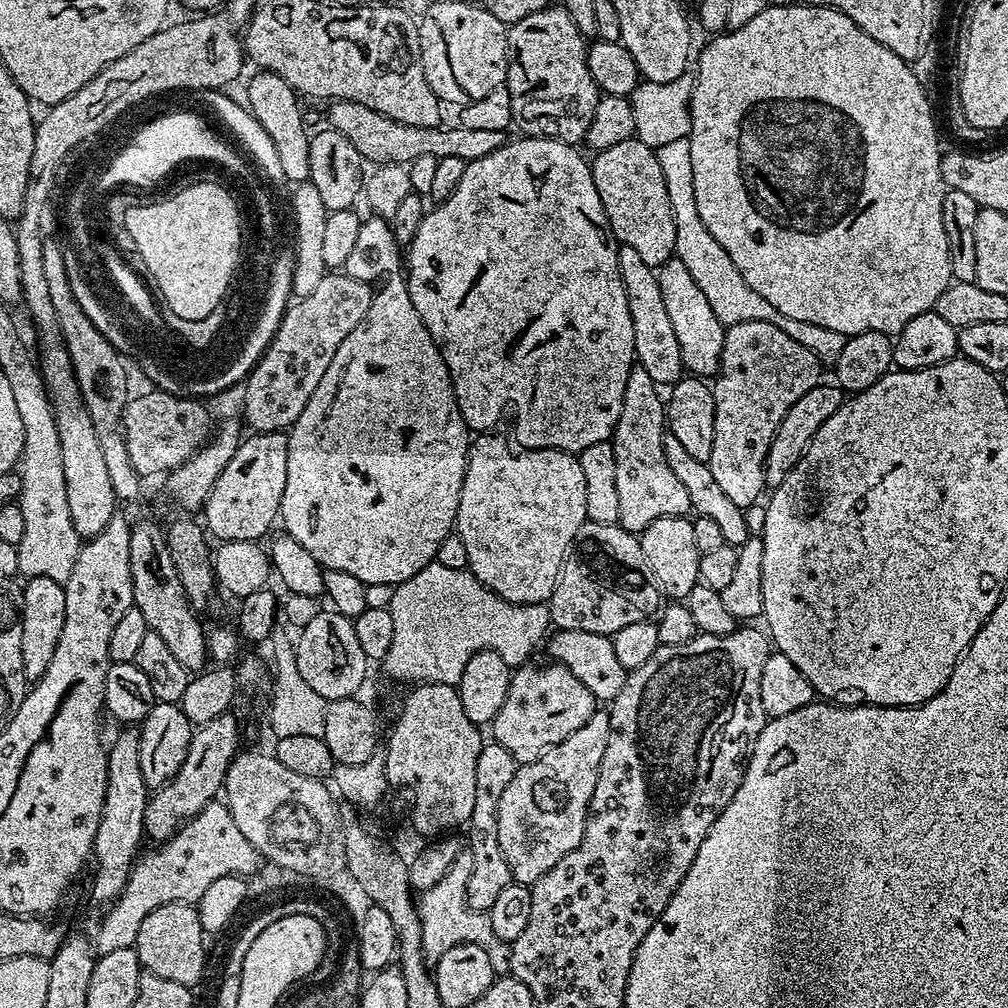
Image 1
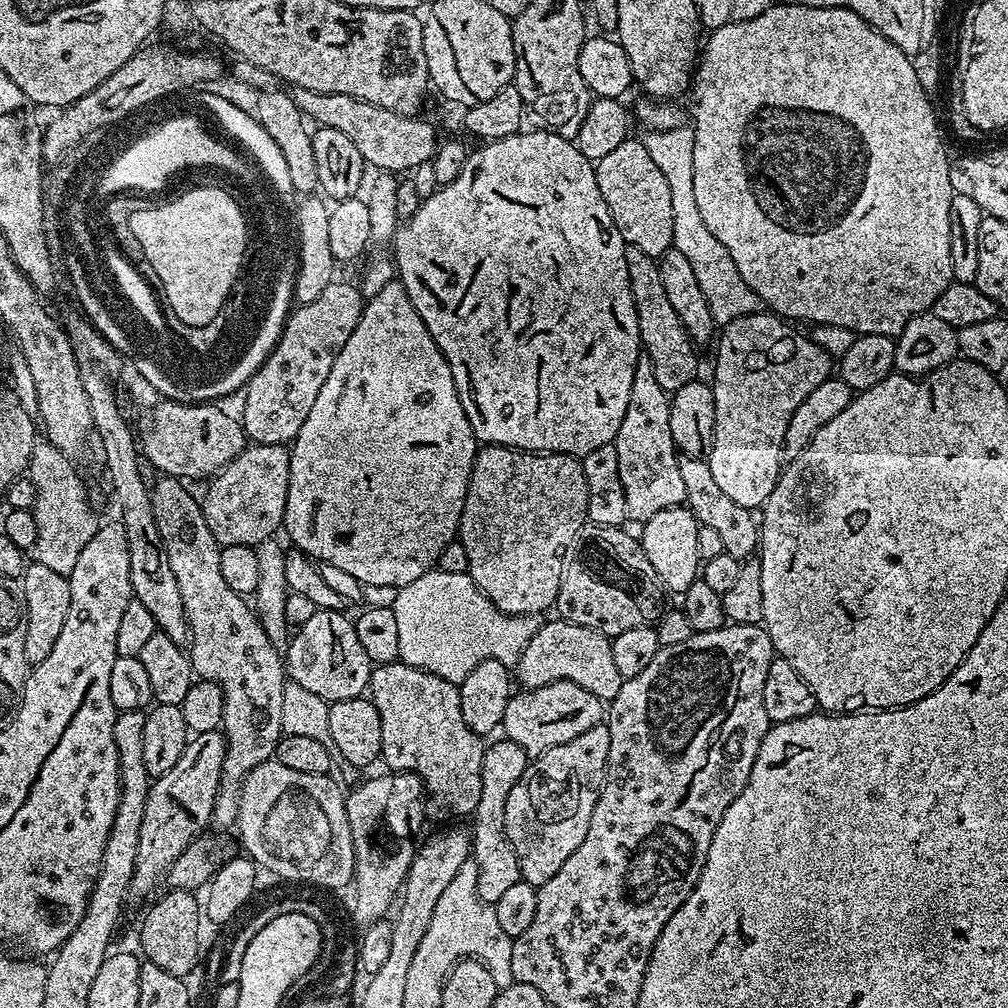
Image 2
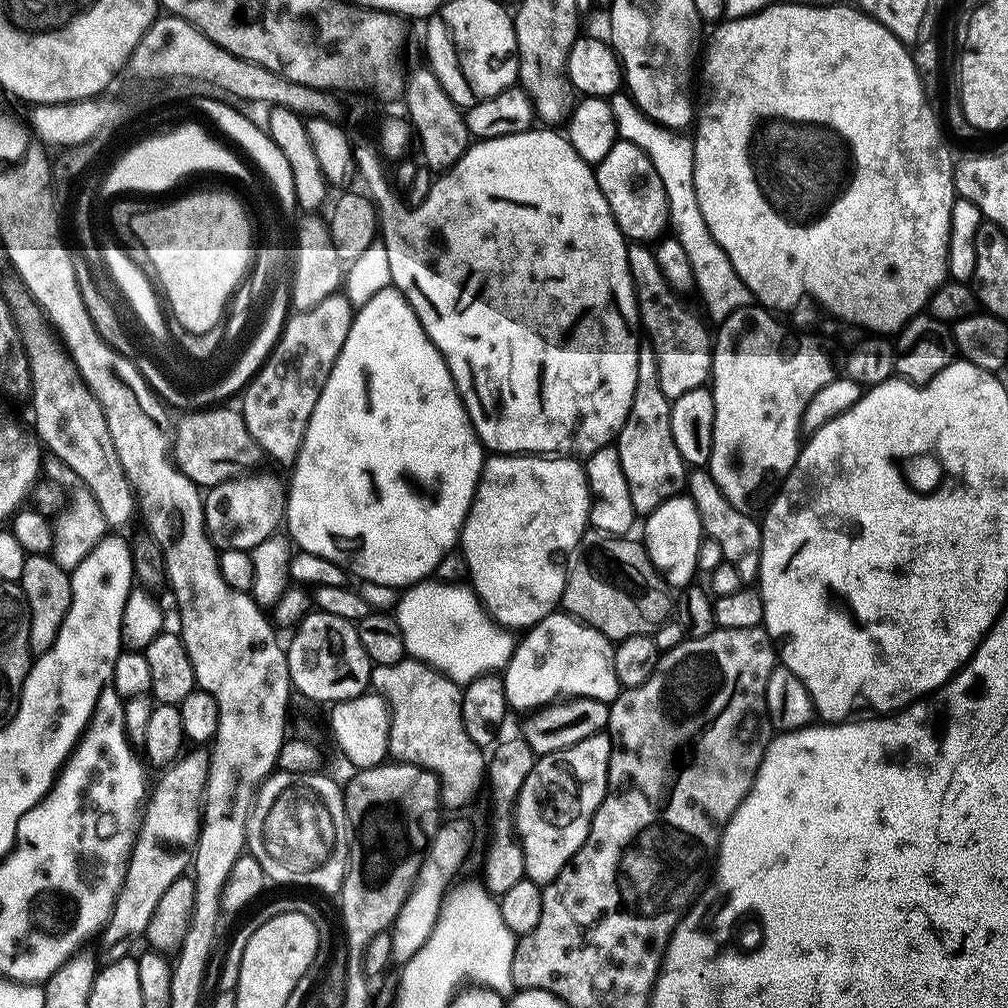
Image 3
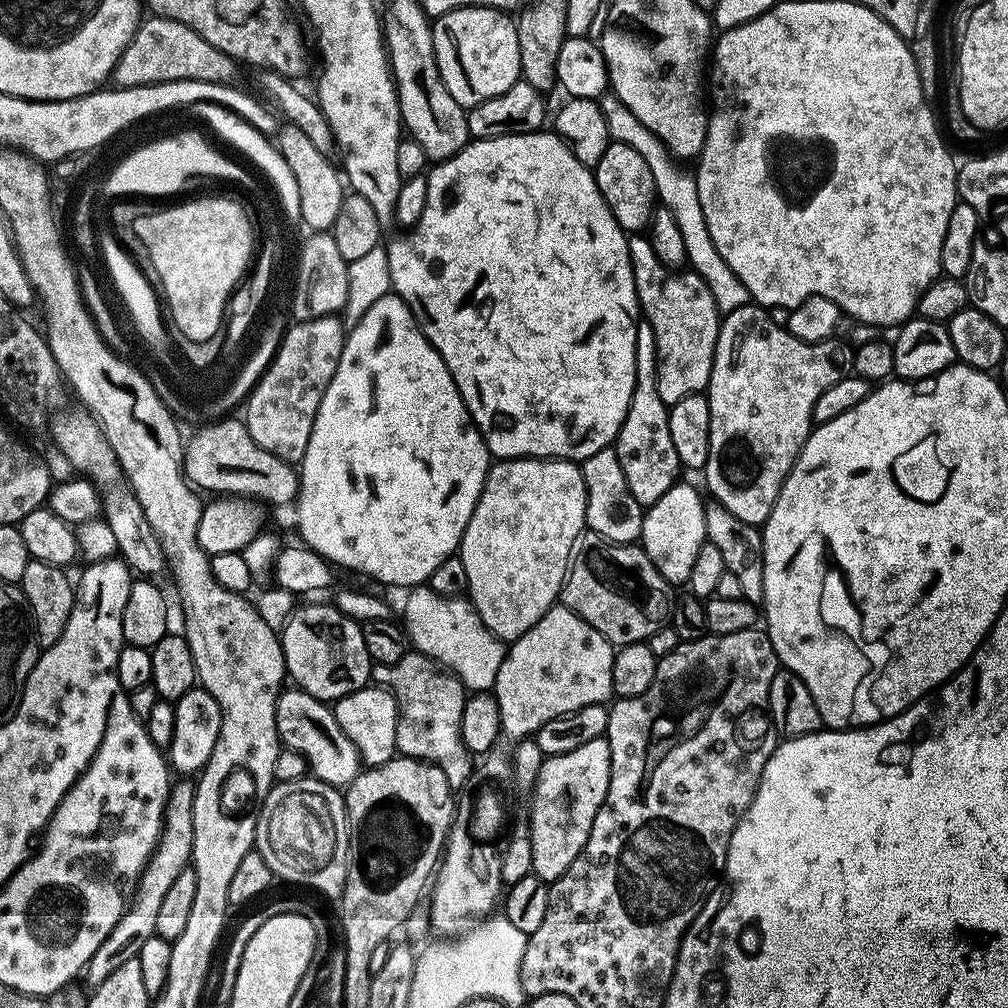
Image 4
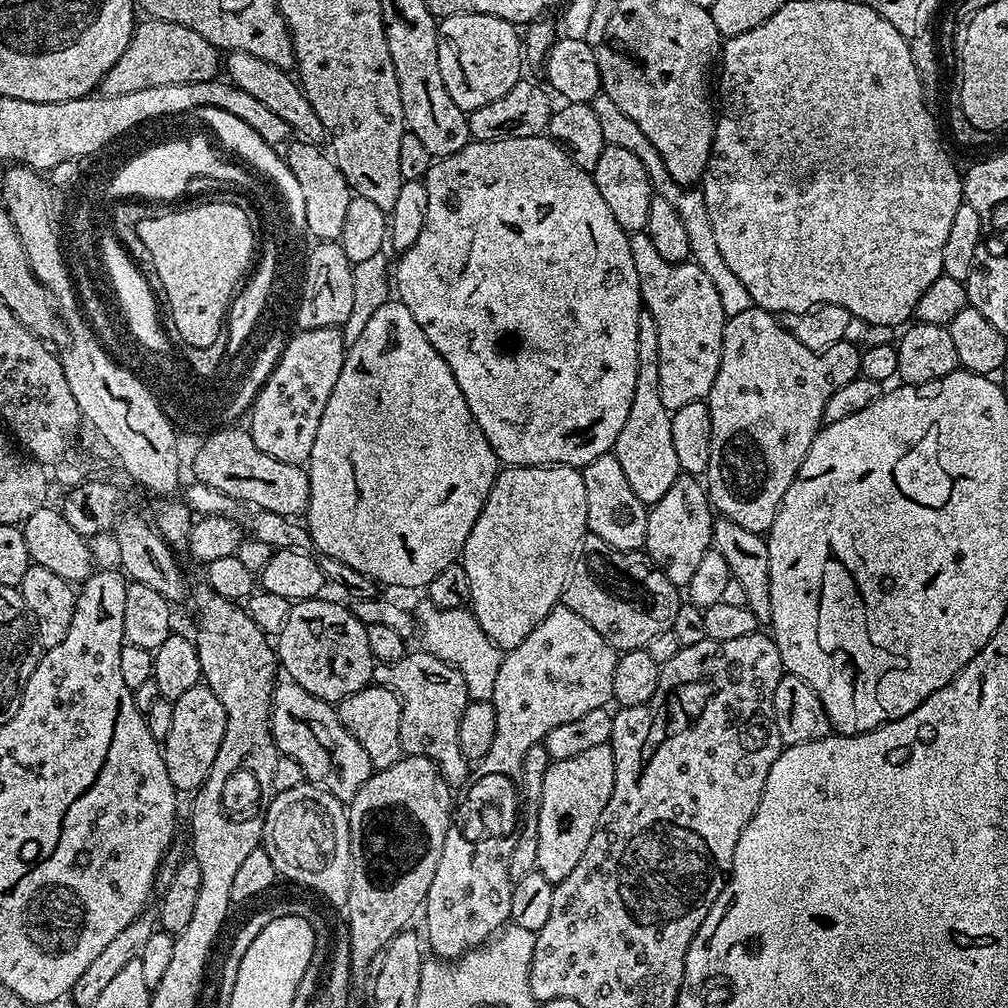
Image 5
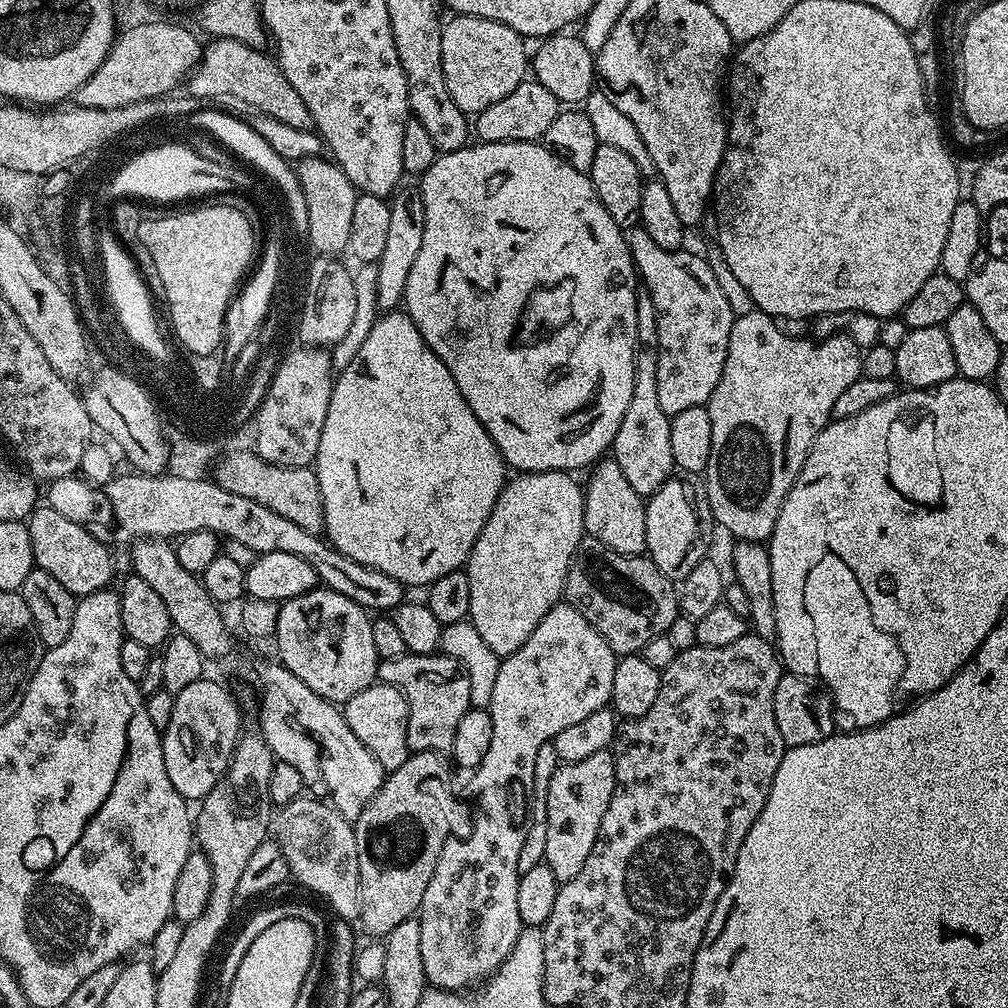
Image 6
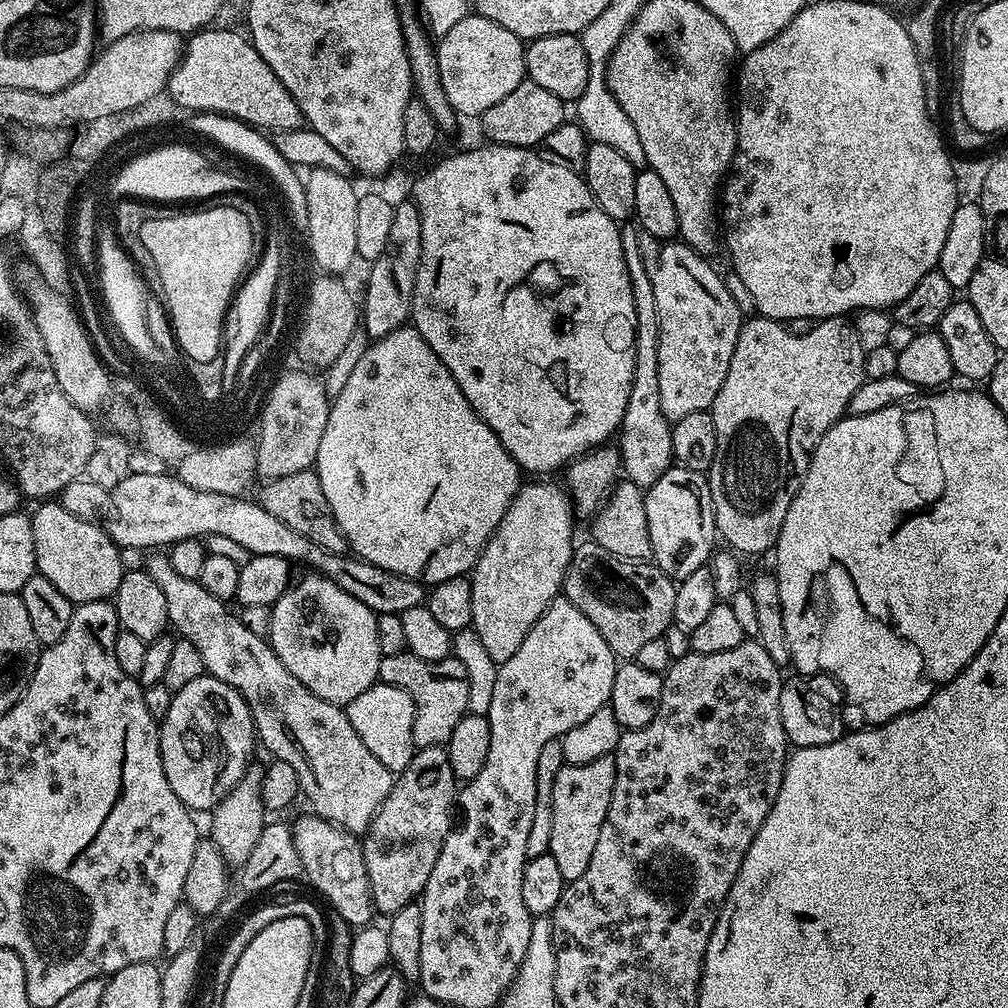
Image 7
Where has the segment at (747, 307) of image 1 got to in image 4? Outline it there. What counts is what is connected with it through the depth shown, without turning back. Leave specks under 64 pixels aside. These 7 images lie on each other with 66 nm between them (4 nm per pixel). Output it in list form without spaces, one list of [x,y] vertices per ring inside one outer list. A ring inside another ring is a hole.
[[[604,98],[599,101],[599,105],[604,111],[609,137],[615,143],[638,150],[638,154],[646,158],[646,166],[650,166],[650,174],[654,174],[654,186],[659,203],[663,211],[670,213],[674,222],[678,222],[678,231],[681,232],[682,242],[686,245],[687,267],[700,275],[714,298],[716,309],[722,314],[727,314],[749,303],[750,297],[746,286],[742,286],[738,274],[734,274],[734,270],[726,266],[726,258],[718,254],[718,246],[714,246],[714,238],[710,238],[710,230],[706,226],[706,214],[702,214],[702,202],[698,202],[695,175],[689,169],[687,172],[686,169],[676,165],[677,157],[673,155],[668,145],[644,126],[621,100]]]

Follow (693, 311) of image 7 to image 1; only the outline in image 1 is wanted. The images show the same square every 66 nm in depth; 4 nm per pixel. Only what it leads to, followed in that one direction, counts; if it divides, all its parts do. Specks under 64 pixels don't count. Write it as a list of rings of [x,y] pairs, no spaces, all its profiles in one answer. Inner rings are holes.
[[[620,244],[618,254],[618,270],[622,274],[622,286],[626,290],[626,298],[630,306],[630,322],[634,322],[635,363],[657,386],[671,386],[679,382],[686,369],[682,360],[682,350],[678,348],[678,337],[674,334],[674,326],[670,322],[670,314],[666,314],[666,302],[662,302],[662,290],[658,286],[656,272],[634,249]]]

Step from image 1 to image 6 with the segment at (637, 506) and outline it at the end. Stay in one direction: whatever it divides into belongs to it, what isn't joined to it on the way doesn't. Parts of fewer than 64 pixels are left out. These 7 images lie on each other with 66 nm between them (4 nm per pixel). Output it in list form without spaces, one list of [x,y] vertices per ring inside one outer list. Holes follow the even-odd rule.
[[[640,290],[636,294],[636,334],[639,343],[643,345],[639,349],[636,358],[636,377],[634,378],[634,394],[630,394],[630,406],[622,418],[622,426],[618,426],[618,434],[614,438],[610,449],[611,459],[622,466],[622,474],[629,480],[633,490],[638,490],[638,494],[645,498],[654,495],[659,488],[668,481],[669,476],[673,475],[674,465],[670,454],[670,426],[671,419],[662,410],[662,405],[658,402],[658,382],[656,381],[656,311],[654,302],[650,294]]]

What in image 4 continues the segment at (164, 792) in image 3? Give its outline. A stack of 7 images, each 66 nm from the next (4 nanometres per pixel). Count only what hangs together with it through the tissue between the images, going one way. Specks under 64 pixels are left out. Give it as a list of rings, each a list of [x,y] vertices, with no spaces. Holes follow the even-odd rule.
[[[184,778],[182,780],[184,781],[181,784],[173,783],[171,785],[167,803],[164,806],[159,839],[135,881],[136,893],[133,896],[131,893],[118,922],[86,965],[89,985],[95,986],[106,982],[106,978],[110,978],[110,974],[114,974],[114,970],[118,970],[118,966],[122,966],[122,962],[131,960],[137,955],[142,942],[149,940],[155,933],[158,906],[162,903],[162,897],[165,896],[166,890],[170,890],[174,878],[178,878],[178,874],[182,874],[182,870],[189,867],[192,859],[192,839],[194,838],[192,807],[196,789],[191,779]]]

